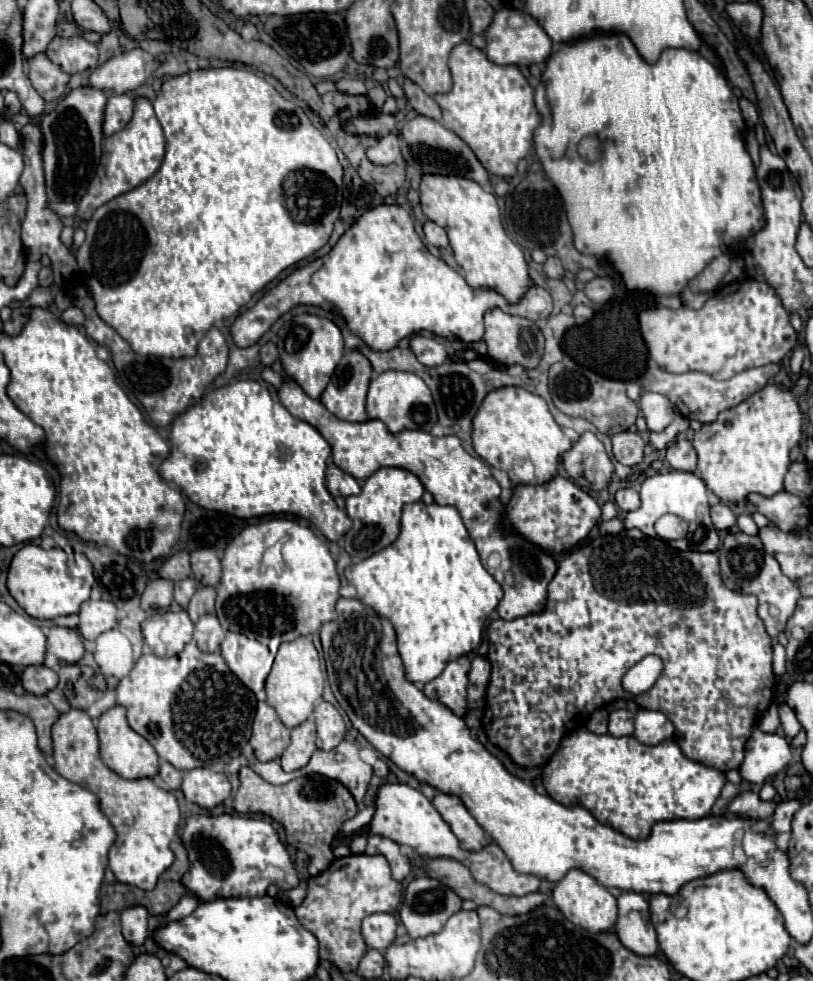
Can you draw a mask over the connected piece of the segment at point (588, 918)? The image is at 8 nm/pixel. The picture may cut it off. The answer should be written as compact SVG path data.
M569 870L567 876L553 888L553 902L573 924L589 932L607 932L617 922L617 900L615 896L601 886L593 876L583 870Z

